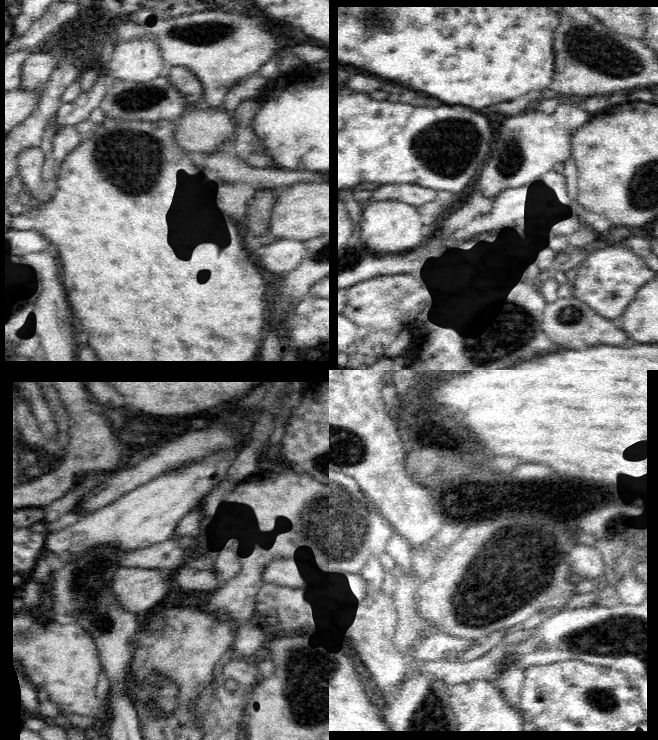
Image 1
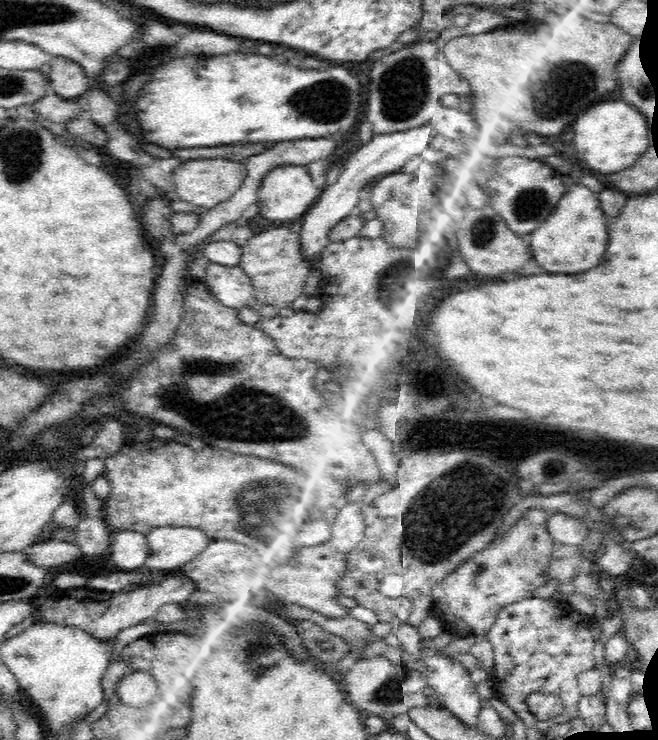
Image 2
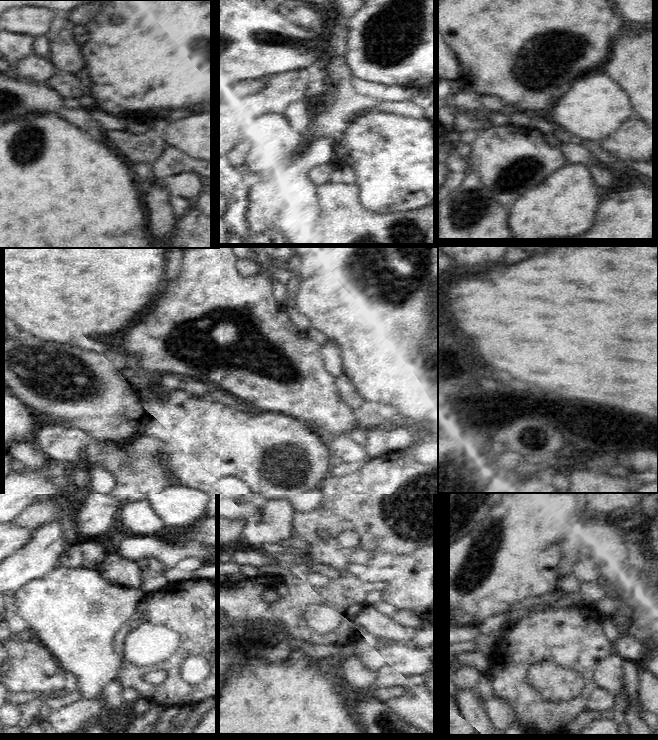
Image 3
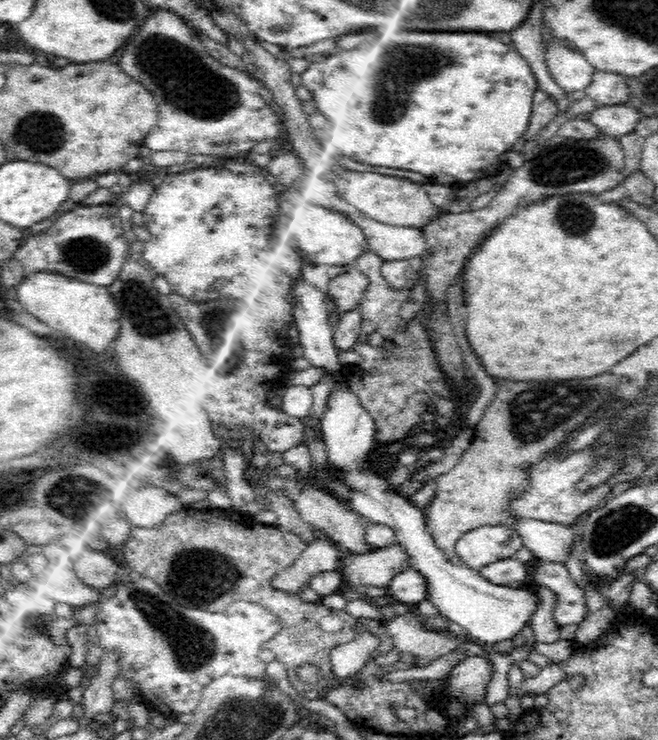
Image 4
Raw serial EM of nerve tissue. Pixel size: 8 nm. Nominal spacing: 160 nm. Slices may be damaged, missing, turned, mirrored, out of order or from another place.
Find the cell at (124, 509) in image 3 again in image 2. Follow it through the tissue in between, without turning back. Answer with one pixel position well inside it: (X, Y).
(129, 551)

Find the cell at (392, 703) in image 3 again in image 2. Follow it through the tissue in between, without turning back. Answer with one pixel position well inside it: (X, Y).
(438, 722)

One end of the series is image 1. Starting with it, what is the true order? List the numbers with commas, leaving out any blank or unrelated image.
1, 2, 3, 4

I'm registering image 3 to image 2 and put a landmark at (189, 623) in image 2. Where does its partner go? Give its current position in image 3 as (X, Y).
(209, 579)

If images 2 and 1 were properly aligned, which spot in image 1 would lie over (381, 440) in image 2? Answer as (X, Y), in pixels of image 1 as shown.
(429, 490)

